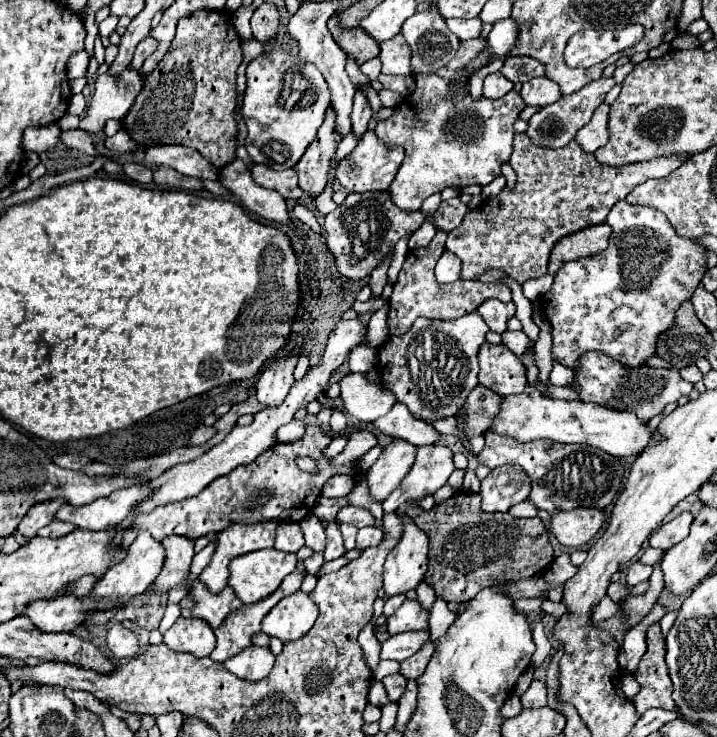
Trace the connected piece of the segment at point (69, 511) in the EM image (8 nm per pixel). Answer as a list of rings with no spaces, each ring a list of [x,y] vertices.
[[[136,484],[118,492],[112,492],[108,498],[94,500],[84,506],[72,506],[64,504],[56,512],[56,520],[68,520],[84,530],[102,530],[110,524],[120,524],[130,512],[134,512],[134,506],[140,500],[146,500],[150,496],[150,490],[144,484]]]

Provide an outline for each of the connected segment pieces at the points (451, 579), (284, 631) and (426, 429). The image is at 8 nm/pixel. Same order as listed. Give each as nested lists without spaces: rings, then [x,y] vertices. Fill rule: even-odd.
[[[458,490],[456,496],[436,504],[432,510],[410,506],[406,514],[430,538],[426,584],[434,588],[436,596],[452,604],[472,600],[482,588],[496,582],[516,582],[536,576],[554,560],[548,542],[550,534],[540,518],[514,518],[508,512],[484,512],[478,494]]]
[[[304,592],[280,600],[262,620],[262,632],[276,636],[282,642],[298,640],[310,632],[318,618],[318,606]]]
[[[396,402],[384,418],[376,420],[376,428],[386,436],[402,438],[416,446],[434,444],[439,438],[439,434],[433,426],[426,424],[424,420],[410,416],[408,408],[400,402]]]

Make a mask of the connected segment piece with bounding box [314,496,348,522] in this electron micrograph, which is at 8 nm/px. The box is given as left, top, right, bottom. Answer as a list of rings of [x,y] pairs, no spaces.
[[[320,498],[320,502],[318,502],[318,506],[316,506],[316,510],[314,510],[314,514],[318,516],[318,518],[326,518],[328,522],[332,522],[332,520],[336,520],[336,512],[342,508],[342,506],[346,506],[348,504],[348,500],[346,498]]]

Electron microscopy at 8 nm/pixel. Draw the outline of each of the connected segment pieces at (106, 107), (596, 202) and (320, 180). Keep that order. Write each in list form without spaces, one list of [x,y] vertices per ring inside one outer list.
[[[126,68],[126,72],[122,72],[120,76],[110,76],[108,72],[98,76],[92,102],[80,122],[80,128],[86,132],[102,132],[106,120],[122,120],[140,90],[142,80],[140,72],[136,70]]]
[[[516,134],[512,144],[512,156],[508,158],[508,164],[516,164],[516,176],[518,182],[514,190],[504,188],[498,198],[492,202],[486,202],[484,206],[468,212],[460,224],[460,228],[452,230],[446,240],[446,248],[454,252],[462,260],[462,278],[464,280],[476,280],[482,272],[498,268],[504,270],[508,276],[524,284],[526,280],[538,278],[546,274],[548,256],[554,244],[568,234],[574,234],[582,228],[602,224],[610,212],[610,208],[624,200],[638,184],[646,182],[648,178],[664,178],[672,170],[680,168],[686,162],[688,156],[664,156],[648,162],[636,162],[636,164],[624,164],[624,166],[604,166],[596,160],[594,154],[586,154],[576,140],[566,144],[564,148],[544,148],[530,142],[528,134]]]
[[[328,108],[326,112],[326,120],[318,130],[318,136],[314,138],[314,142],[308,146],[308,150],[304,152],[302,160],[296,164],[298,176],[300,176],[300,188],[304,194],[310,196],[318,196],[324,186],[326,186],[326,174],[330,170],[330,160],[336,152],[336,146],[340,140],[336,140],[336,132],[334,132],[334,120],[336,114],[332,108]]]

